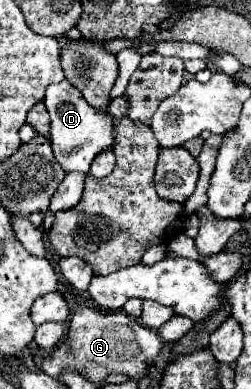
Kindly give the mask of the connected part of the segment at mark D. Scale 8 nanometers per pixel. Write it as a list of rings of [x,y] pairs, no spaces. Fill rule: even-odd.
[[[63,79],[61,83],[49,85],[43,101],[51,115],[51,145],[53,145],[55,159],[59,161],[59,165],[63,167],[65,173],[71,173],[71,171],[87,173],[95,155],[105,149],[111,149],[111,145],[113,145],[111,117],[95,111],[85,101],[81,91],[77,87],[73,87],[67,79]]]

